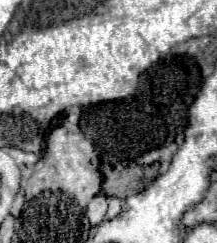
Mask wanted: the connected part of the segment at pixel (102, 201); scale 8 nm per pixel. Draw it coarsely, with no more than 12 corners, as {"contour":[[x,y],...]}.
{"contour":[[99,194],[89,202],[87,218],[91,226],[105,220],[107,196]]}

